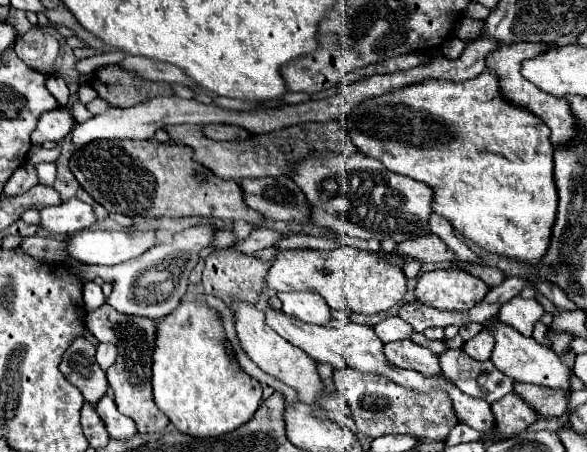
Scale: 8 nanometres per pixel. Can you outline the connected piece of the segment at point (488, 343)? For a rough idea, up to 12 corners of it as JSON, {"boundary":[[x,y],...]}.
{"boundary":[[487,331],[463,345],[477,361],[491,357],[495,340]]}

